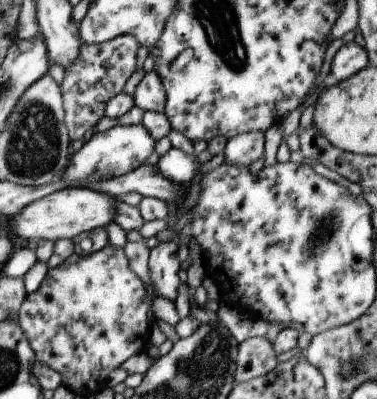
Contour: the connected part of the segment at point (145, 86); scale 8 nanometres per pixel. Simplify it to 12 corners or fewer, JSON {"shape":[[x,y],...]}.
{"shape":[[156,69],[135,88],[135,105],[162,112],[166,93]]}

